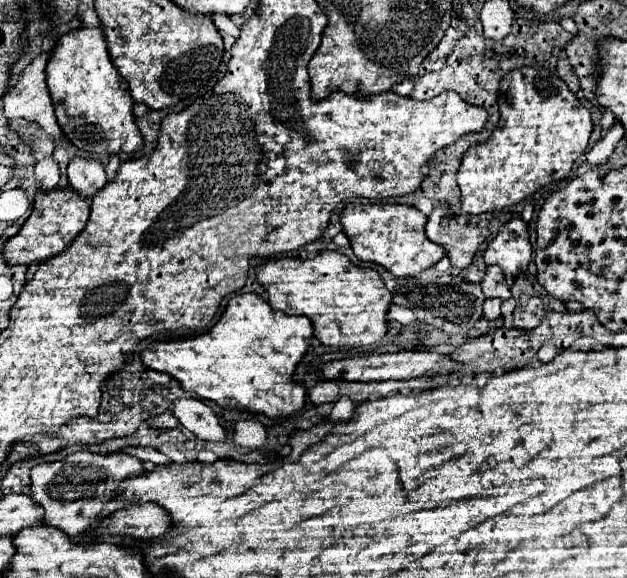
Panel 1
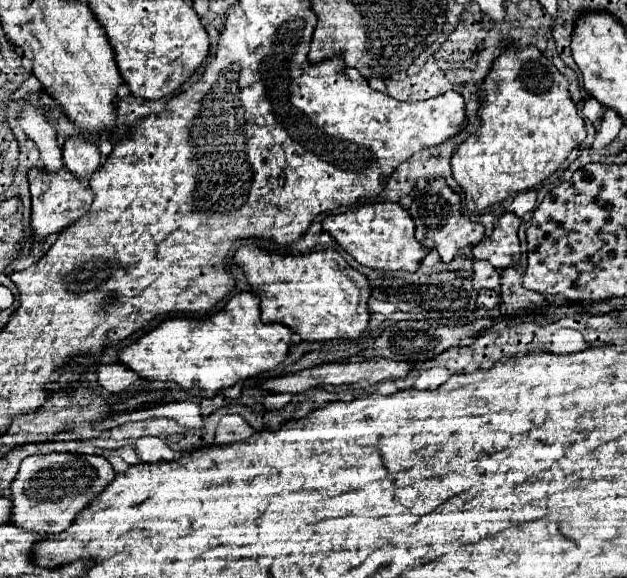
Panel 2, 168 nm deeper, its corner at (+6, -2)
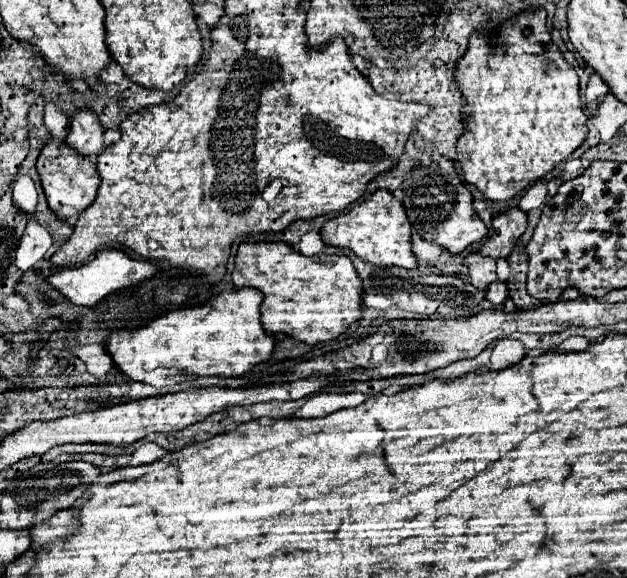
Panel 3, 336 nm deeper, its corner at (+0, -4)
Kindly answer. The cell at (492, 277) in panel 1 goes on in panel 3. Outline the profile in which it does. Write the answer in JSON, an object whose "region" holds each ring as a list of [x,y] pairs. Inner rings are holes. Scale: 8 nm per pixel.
{"region":[[[474,252],[464,258],[464,264],[468,266],[470,282],[476,288],[486,290],[492,282],[496,282],[496,260],[494,258],[486,258],[486,256]]]}

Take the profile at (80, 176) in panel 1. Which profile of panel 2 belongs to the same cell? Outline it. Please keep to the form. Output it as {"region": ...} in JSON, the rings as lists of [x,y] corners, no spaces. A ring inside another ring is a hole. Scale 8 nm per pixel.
{"region":[[[70,136],[64,142],[64,164],[66,168],[84,178],[100,166],[100,150],[94,142],[88,142],[84,136]]]}

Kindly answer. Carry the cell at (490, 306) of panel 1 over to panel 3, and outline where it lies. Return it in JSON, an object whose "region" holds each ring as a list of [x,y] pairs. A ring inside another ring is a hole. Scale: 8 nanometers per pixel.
{"region":[[[496,280],[492,282],[488,288],[486,288],[486,298],[492,302],[492,304],[502,304],[506,298],[508,298],[508,292],[506,292],[506,284]]]}

